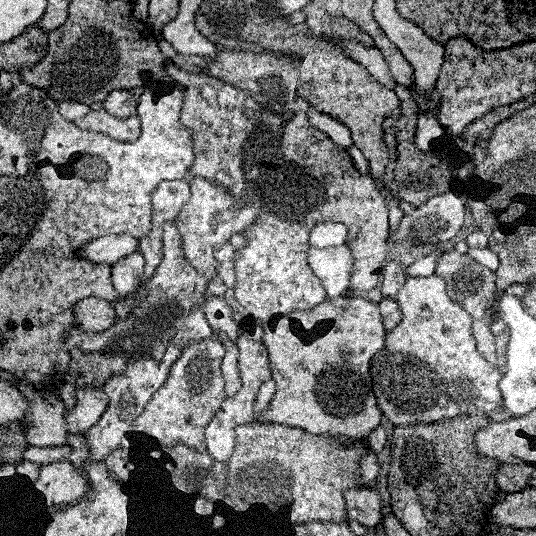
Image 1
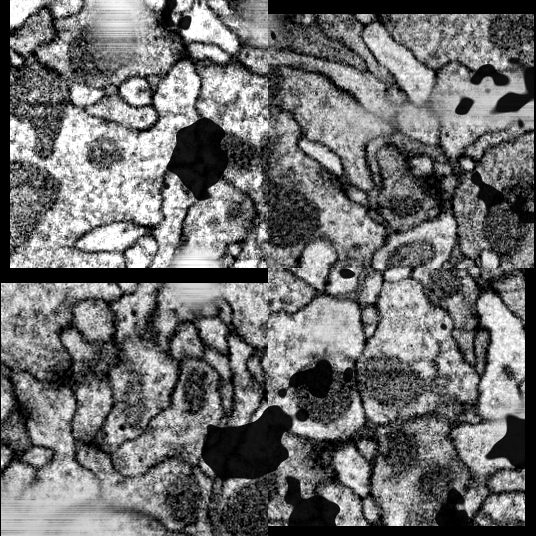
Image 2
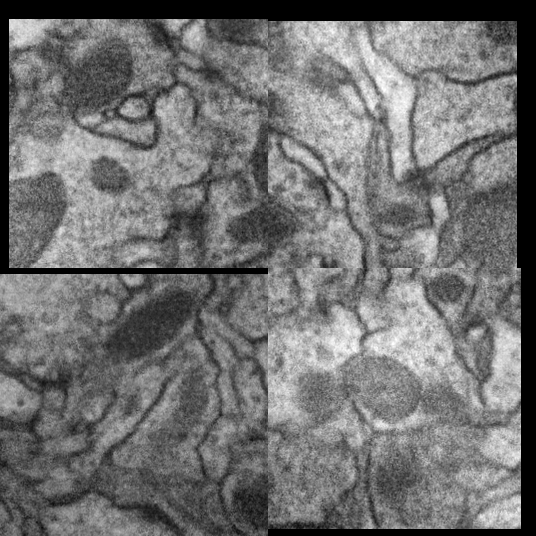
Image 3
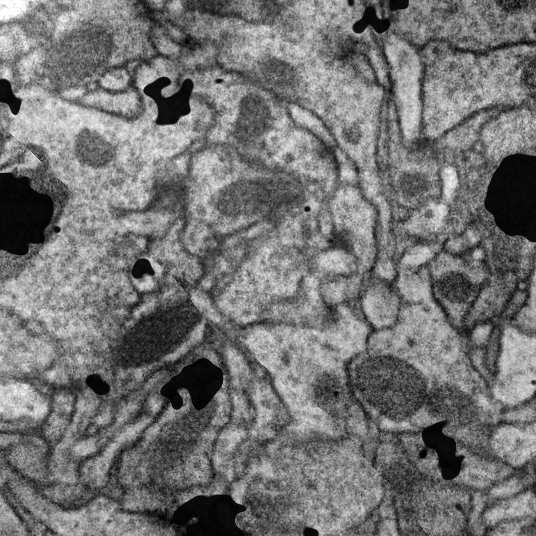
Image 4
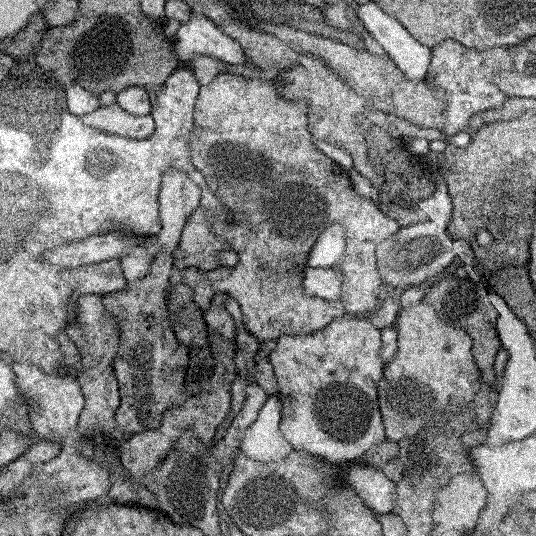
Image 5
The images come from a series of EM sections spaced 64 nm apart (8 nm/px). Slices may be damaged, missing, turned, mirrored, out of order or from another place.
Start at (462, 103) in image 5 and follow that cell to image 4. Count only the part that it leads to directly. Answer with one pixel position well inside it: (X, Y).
(456, 84)

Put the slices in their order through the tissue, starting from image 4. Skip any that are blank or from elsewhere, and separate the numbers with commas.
4, 3, 1, 2, 5

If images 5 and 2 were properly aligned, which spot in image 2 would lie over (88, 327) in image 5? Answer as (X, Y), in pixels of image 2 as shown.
(80, 333)

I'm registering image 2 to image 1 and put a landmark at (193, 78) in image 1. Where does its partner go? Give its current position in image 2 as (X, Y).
(209, 65)

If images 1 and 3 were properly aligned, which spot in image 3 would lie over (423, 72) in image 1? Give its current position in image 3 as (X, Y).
(397, 105)

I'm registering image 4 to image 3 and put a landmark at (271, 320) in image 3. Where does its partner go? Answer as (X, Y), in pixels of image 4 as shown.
(277, 318)

